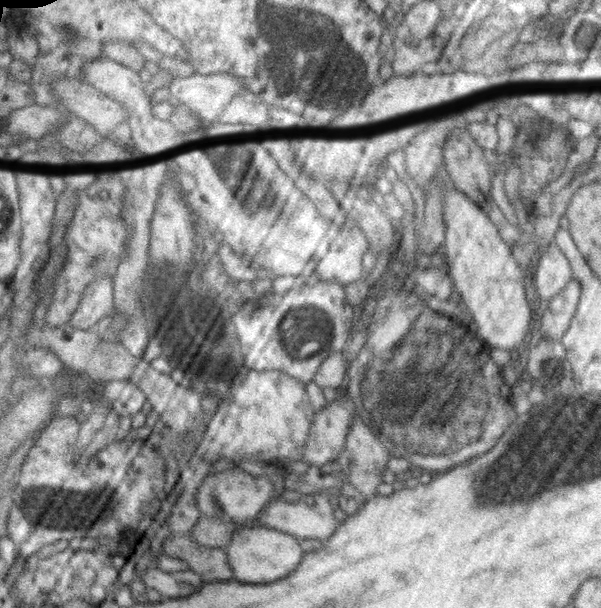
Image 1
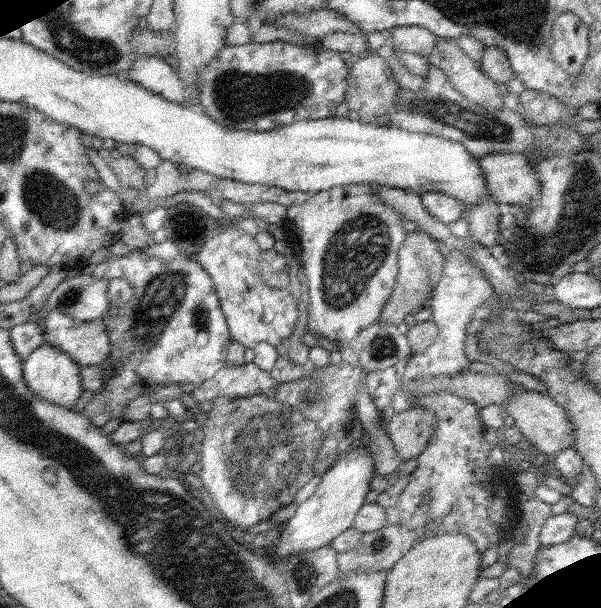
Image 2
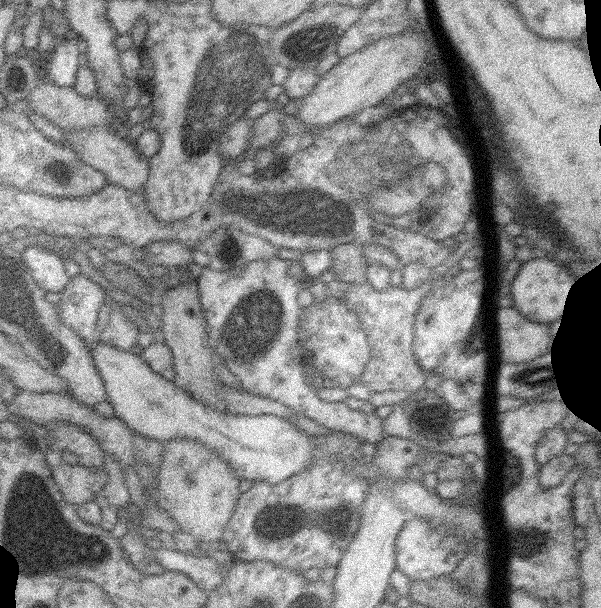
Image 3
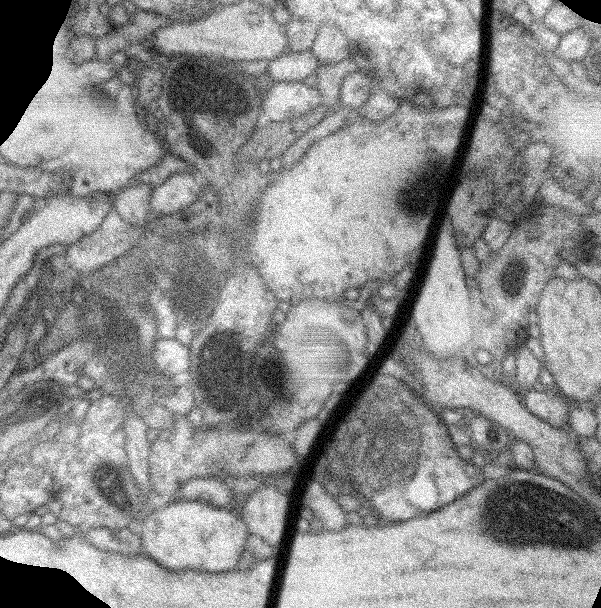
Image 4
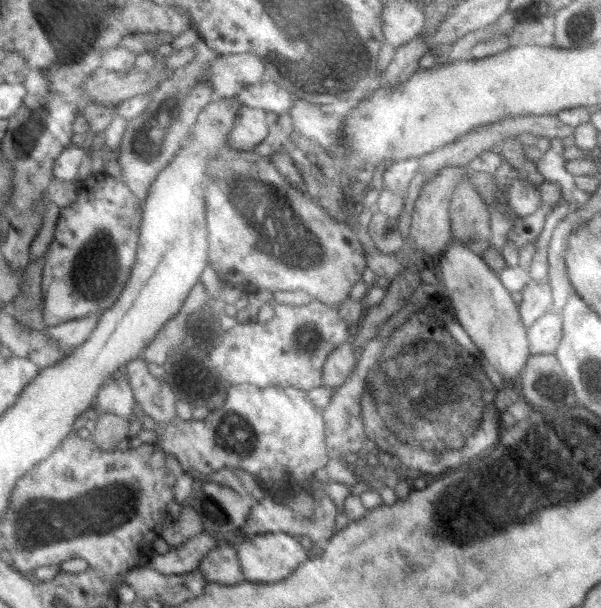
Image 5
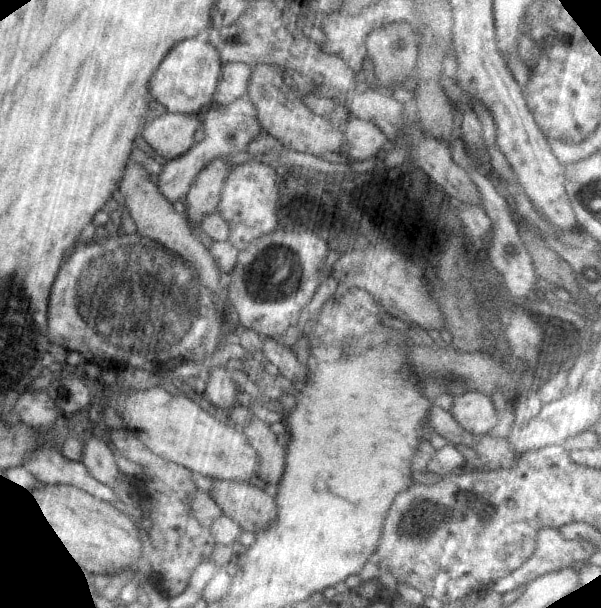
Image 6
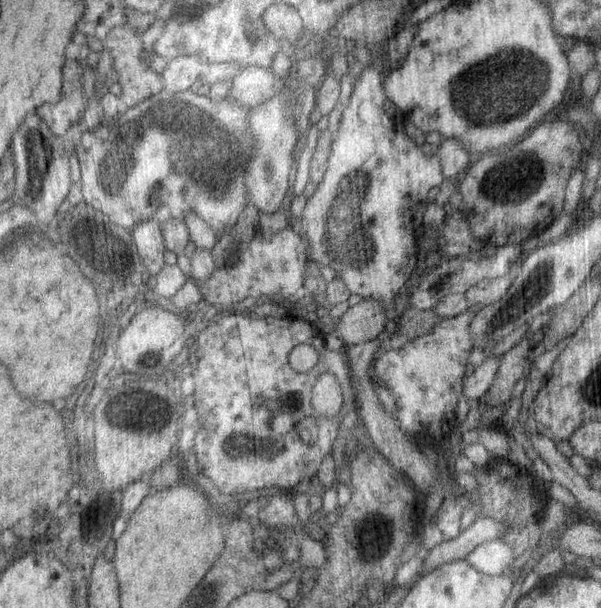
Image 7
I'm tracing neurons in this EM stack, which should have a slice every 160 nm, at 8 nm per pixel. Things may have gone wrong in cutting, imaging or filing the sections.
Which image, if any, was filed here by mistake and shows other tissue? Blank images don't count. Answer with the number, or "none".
7

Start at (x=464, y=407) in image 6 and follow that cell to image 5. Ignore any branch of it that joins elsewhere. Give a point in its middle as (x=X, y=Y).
(x=251, y=127)

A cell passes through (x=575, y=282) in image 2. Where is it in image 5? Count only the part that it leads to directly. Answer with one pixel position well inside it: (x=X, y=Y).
(x=402, y=22)

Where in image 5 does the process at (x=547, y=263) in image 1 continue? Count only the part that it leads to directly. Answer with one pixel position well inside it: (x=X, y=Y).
(x=536, y=297)

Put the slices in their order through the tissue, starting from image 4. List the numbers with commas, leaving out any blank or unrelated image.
4, 6, 1, 5, 2, 3

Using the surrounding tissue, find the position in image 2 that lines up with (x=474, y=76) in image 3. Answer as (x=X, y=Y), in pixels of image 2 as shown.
(x=158, y=568)

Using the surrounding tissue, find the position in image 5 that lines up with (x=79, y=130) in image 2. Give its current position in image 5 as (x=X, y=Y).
(x=58, y=444)

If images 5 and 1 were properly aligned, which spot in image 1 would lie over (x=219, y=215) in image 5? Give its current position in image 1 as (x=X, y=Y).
(x=216, y=205)

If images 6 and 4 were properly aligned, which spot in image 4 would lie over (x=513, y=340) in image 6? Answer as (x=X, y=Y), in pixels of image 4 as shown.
(x=220, y=127)

